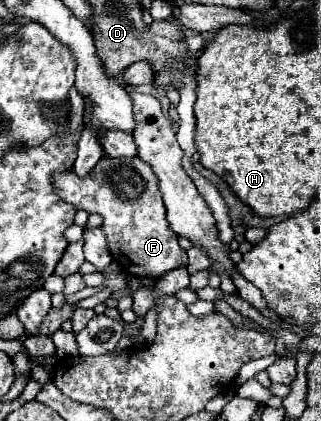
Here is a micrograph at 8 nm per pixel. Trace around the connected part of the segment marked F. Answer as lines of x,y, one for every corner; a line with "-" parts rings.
103,156
95,168
87,174
87,176
77,176
71,170
65,172
55,172
53,174
53,186
57,196
75,206
77,210
85,210
85,212
95,212
101,214
103,218
103,232
111,250
113,260
121,266
123,272
137,276
137,278
151,278
151,280
159,280
163,274
167,274
169,270
175,270
179,266
187,266
187,252
179,246
175,232
171,232
165,212
163,212
163,200
159,196
159,180
155,180
155,174
151,172
151,168
147,168
147,164
143,164
143,160
135,158
109,158

